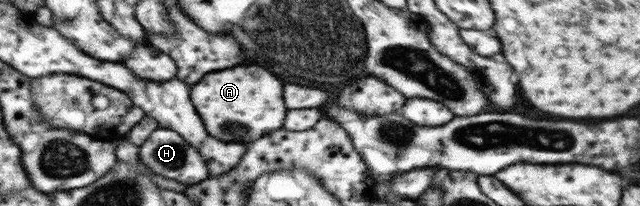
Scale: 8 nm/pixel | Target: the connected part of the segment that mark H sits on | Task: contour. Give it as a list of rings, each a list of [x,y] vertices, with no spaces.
[[[156,128],[148,137],[148,141],[139,147],[139,152],[140,162],[154,174],[162,175],[162,177],[175,179],[188,186],[209,178],[207,161],[196,148],[192,147],[192,144],[186,143],[177,131]]]

